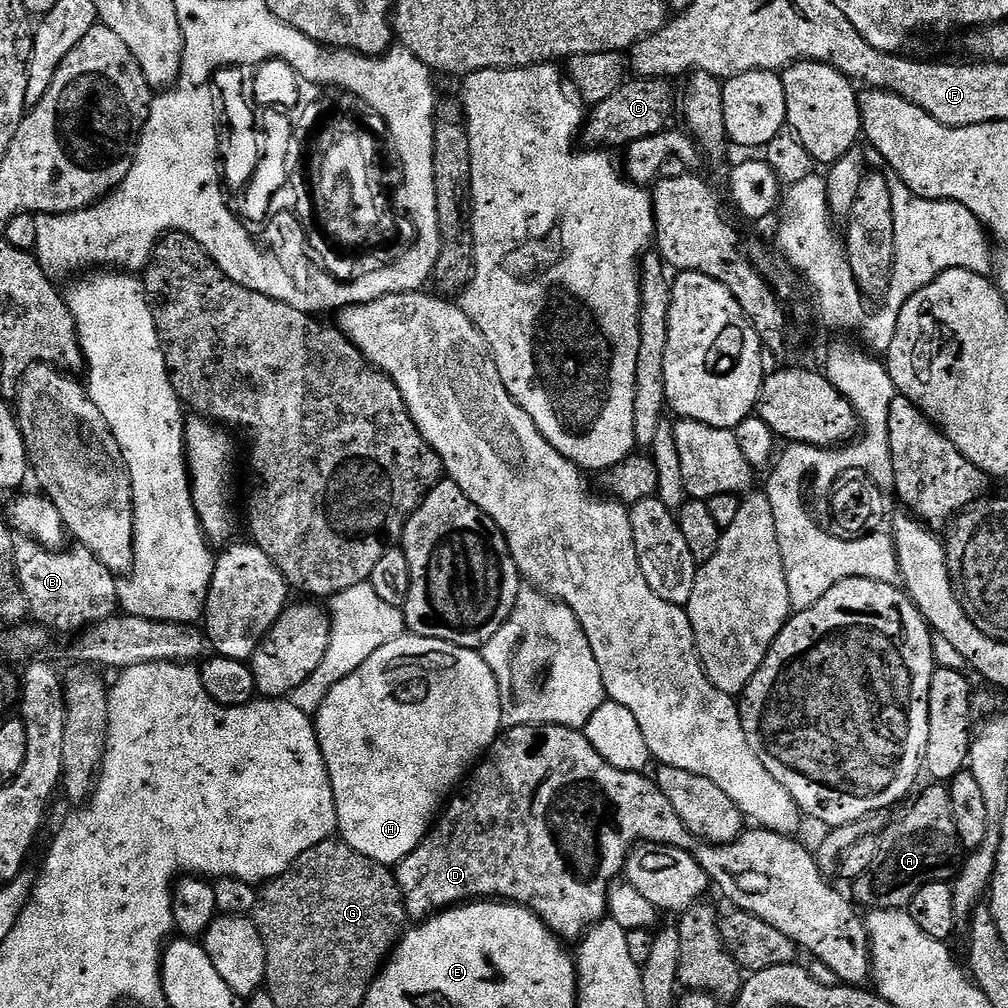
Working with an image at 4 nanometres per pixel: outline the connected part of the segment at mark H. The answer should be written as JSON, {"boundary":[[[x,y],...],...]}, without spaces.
{"boundary":[[[405,634],[394,638],[394,642],[386,642],[382,650],[374,650],[374,654],[370,654],[370,658],[366,658],[366,662],[362,662],[362,666],[354,670],[354,674],[342,678],[342,682],[335,684],[326,694],[320,709],[314,713],[314,723],[322,758],[328,767],[328,777],[334,790],[336,826],[339,835],[344,843],[358,850],[358,854],[366,854],[366,858],[376,860],[380,864],[395,866],[422,843],[433,827],[434,821],[441,815],[446,801],[457,791],[456,783],[460,779],[463,781],[469,775],[473,765],[492,747],[496,737],[501,735],[502,698],[498,690],[498,678],[494,678],[494,670],[490,670],[490,666],[477,649],[463,648],[438,638]]]}

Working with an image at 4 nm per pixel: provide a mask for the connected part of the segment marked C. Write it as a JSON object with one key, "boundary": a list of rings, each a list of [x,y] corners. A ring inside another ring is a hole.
{"boundary":[[[632,78],[621,88],[614,90],[606,102],[598,102],[587,113],[582,124],[582,140],[592,150],[627,149],[630,142],[638,142],[638,138],[650,138],[654,134],[665,131],[672,120],[672,115],[678,112],[678,96],[672,93],[667,79],[646,80]]]}

